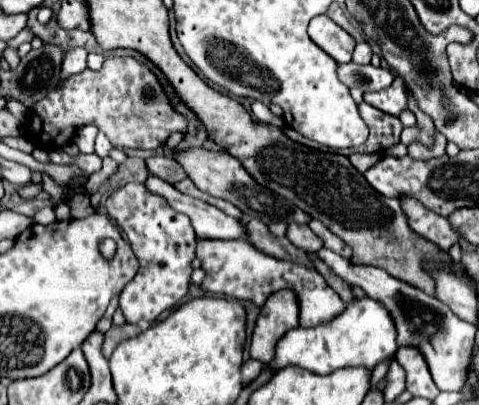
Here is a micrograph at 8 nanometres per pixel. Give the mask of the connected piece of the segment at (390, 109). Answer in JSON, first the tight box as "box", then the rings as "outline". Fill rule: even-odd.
{"box":[364,77,406,117],"outline":[[[396,77],[394,85],[390,85],[390,89],[382,89],[376,93],[364,93],[364,101],[388,115],[398,117],[406,109],[406,91],[404,91],[400,77]]]}

